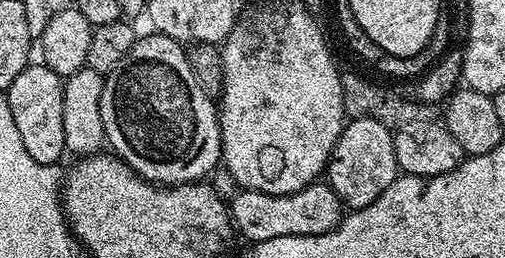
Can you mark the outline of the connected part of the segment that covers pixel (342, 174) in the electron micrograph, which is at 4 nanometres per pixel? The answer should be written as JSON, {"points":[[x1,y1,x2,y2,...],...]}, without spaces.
{"points":[[356,117,344,124,339,142,327,161,325,181,344,206,354,211,373,203,397,180,400,173,395,154,395,133,377,119]]}

